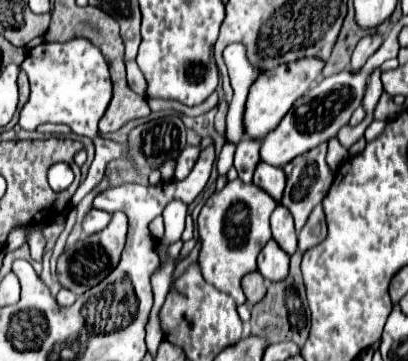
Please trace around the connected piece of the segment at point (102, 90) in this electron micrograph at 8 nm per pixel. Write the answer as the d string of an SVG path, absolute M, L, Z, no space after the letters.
M74 38L64 44L44 42L32 48L26 60L20 66L30 78L30 100L20 112L20 126L26 130L36 130L44 122L60 122L70 126L78 136L88 136L95 146L95 158L89 168L86 179L74 193L70 206L76 206L84 196L92 191L102 180L106 165L120 156L128 158L127 143L116 143L100 137L98 122L104 116L112 98L112 82L108 64L96 46L86 38Z

